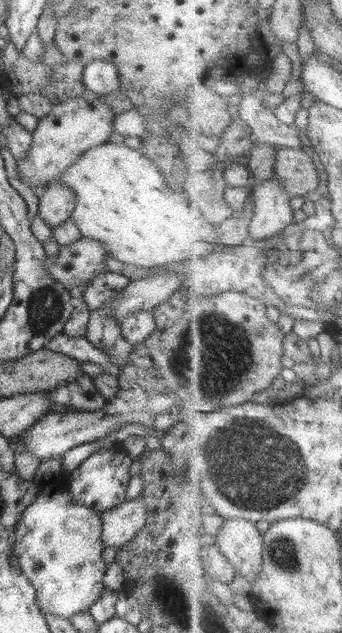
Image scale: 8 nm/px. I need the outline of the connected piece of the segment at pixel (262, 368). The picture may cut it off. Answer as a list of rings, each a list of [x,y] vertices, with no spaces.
[[[183,287],[160,306],[153,309],[152,316],[156,330],[147,340],[133,345],[133,351],[127,363],[119,369],[119,393],[95,411],[77,411],[67,413],[51,412],[35,422],[31,428],[21,433],[22,450],[31,452],[39,460],[63,457],[65,452],[95,442],[127,424],[141,424],[156,431],[167,430],[173,425],[185,422],[187,412],[213,412],[227,406],[239,406],[261,391],[272,390],[275,380],[283,374],[283,356],[285,356],[285,335],[281,330],[282,322],[274,322],[267,316],[267,306],[257,298],[236,291],[226,294],[191,294]]]

